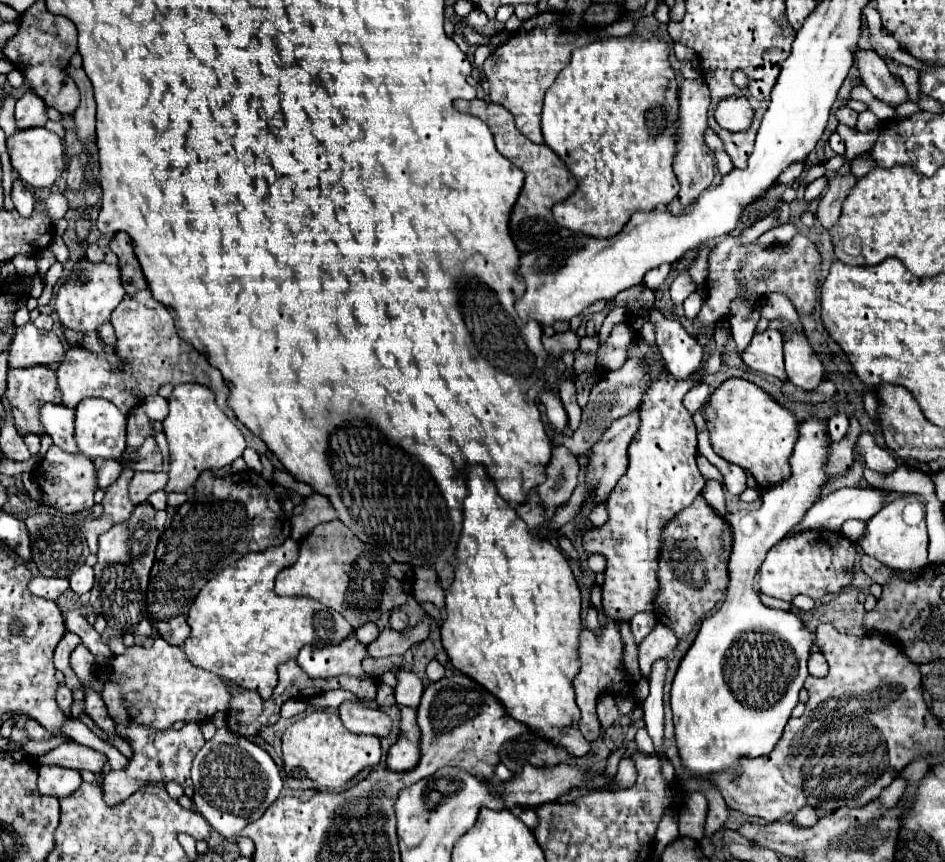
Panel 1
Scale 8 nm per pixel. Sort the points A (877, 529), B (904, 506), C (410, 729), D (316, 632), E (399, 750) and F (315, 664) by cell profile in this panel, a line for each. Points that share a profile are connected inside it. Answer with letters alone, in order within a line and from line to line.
A B
C E
D
F

